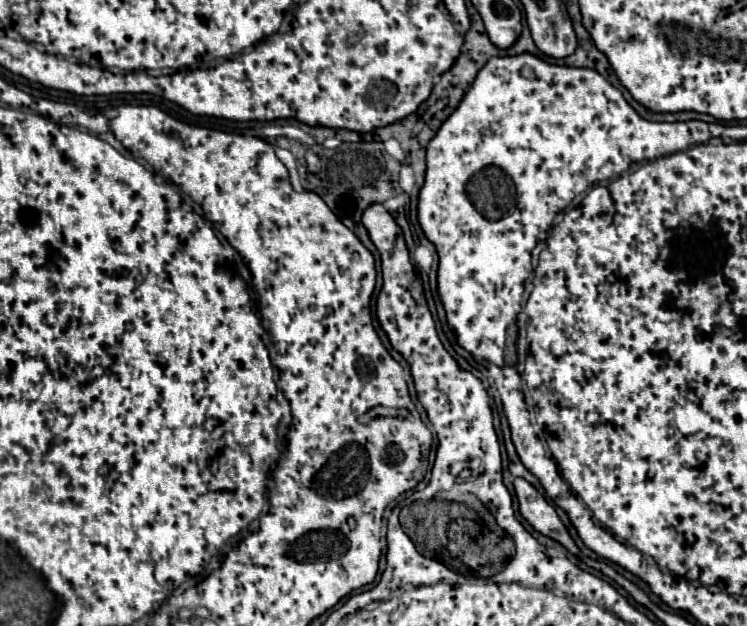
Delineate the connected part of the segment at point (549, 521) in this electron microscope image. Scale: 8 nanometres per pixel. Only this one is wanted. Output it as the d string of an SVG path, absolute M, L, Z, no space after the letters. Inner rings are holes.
M515 477L513 487L515 487L517 501L519 501L519 513L529 521L529 525L535 531L539 531L539 533L551 537L553 541L561 543L571 555L579 555L579 547L571 539L571 535L567 533L561 519L557 517L555 507L549 505L543 499L543 495L529 481L525 481L521 477Z

